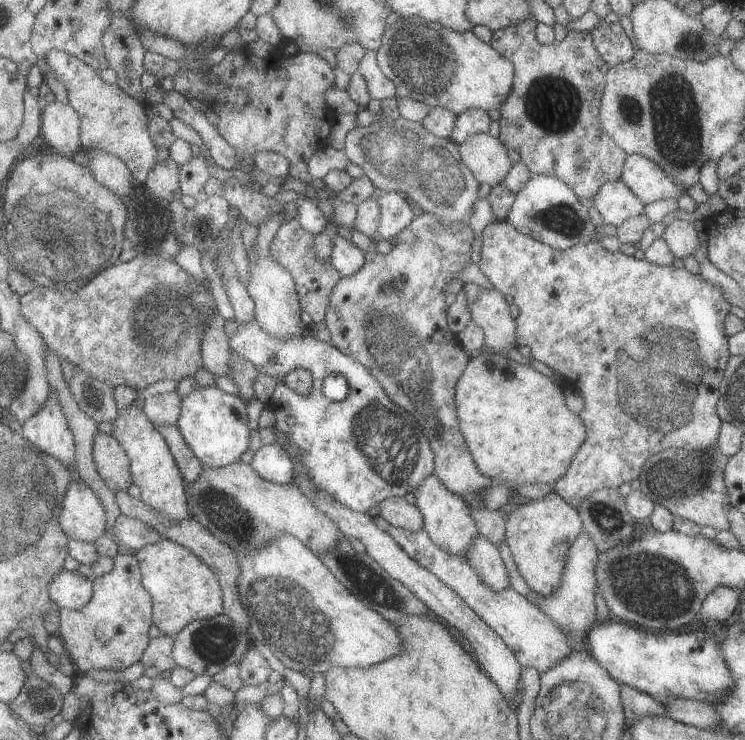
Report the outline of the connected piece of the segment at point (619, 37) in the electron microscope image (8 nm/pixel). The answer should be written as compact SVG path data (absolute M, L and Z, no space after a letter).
M602 19L591 34L600 57L610 67L629 62L634 57L634 46L619 23L608 24Z

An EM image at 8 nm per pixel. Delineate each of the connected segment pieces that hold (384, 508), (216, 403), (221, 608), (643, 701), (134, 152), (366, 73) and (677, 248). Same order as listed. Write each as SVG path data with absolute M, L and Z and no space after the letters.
M404 497L384 500L380 505L380 514L391 526L404 528L411 532L424 529L422 512L415 504L410 504Z
M199 386L184 396L179 426L196 455L212 468L224 468L241 462L242 456L251 450L253 432L250 428L248 403L244 398L228 394L217 386Z
M164 539L138 551L137 556L143 563L144 586L155 599L155 626L163 634L176 636L196 620L217 618L226 613L225 592L218 572L190 548Z
M626 684L620 685L621 702L627 721L638 720L638 716L664 716L668 717L668 710L657 702L650 694L640 692Z
M55 49L50 53L49 62L52 70L59 76L60 81L67 84L68 90L71 91L71 104L76 108L77 112L80 112L80 117L83 121L82 142L85 151L91 152L98 148L120 156L134 172L139 185L147 185L150 172L162 161L160 160L160 149L151 134L151 117L147 112L146 106L142 104L141 100L132 98L118 84L108 84L102 78L100 71L94 66L86 64L77 56Z
M376 50L366 52L366 56L360 62L359 72L366 80L371 99L382 101L384 99L398 98L394 82L391 82L390 78L384 75L384 72L378 65Z
M674 220L672 224L663 226L658 234L668 244L676 258L686 258L694 254L699 246L698 232L693 223L684 220Z

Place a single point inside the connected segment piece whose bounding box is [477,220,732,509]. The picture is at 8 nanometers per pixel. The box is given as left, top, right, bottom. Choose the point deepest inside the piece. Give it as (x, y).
(645, 345)

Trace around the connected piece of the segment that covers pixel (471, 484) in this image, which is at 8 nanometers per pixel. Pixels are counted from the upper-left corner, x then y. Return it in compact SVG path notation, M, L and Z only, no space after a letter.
M424 212L422 216L415 217L397 237L400 242L389 254L373 250L366 252L360 272L344 277L336 286L326 324L333 337L332 343L359 359L383 384L392 402L408 410L418 420L435 455L435 474L444 482L444 486L458 494L469 507L478 508L483 506L482 492L494 483L480 473L458 426L456 386L473 355L461 346L458 335L448 328L449 306L446 304L446 286L458 279L458 272L462 268L472 263L475 235L467 223L448 226L442 224L435 214Z

